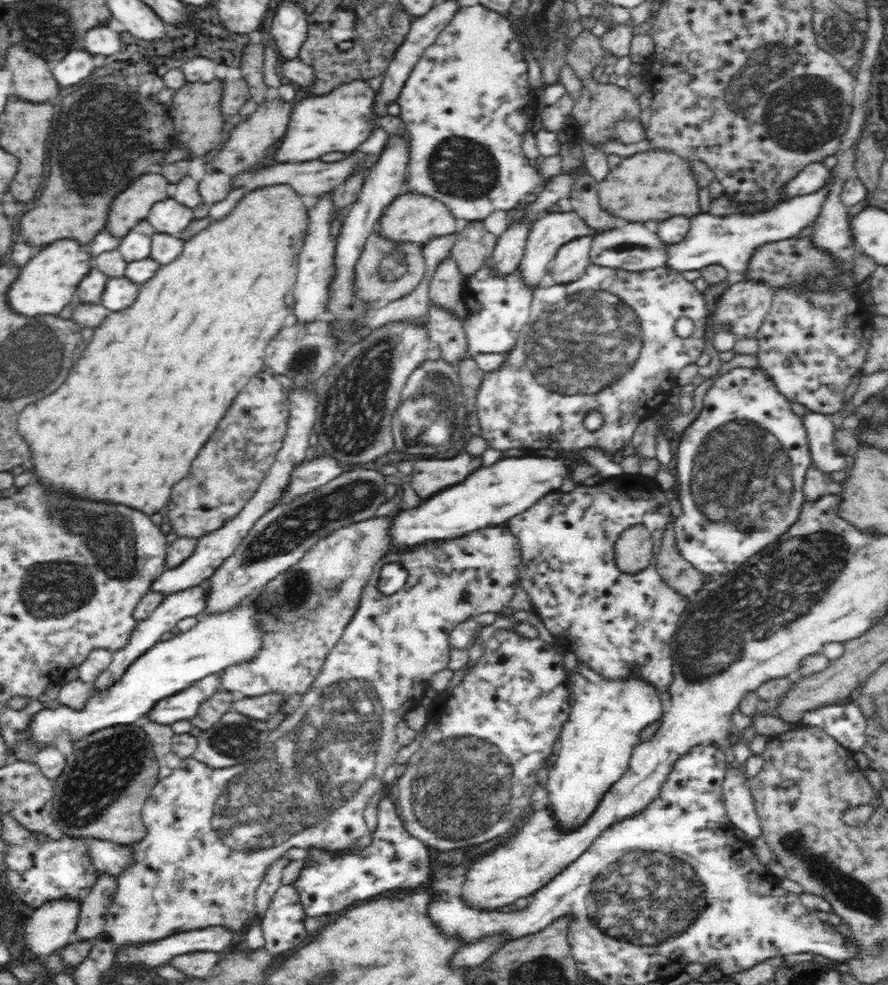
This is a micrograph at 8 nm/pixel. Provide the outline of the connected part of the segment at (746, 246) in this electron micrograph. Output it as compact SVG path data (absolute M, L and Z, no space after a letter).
M834 172L824 179L823 185L809 192L776 204L774 208L754 215L711 216L709 213L690 218L691 226L684 240L677 243L664 243L665 266L684 272L698 269L712 263L722 263L727 272L742 274L753 248L766 241L790 238L800 234L803 228L812 226L821 214L824 202L828 200L830 186L834 182Z

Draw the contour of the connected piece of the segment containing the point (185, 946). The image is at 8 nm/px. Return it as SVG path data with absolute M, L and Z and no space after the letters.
M224 925L184 931L143 947L126 948L116 956L115 963L142 963L152 967L168 964L175 956L194 951L220 951L237 942L238 930Z

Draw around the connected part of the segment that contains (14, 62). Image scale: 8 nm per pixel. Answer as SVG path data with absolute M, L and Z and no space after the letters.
M12 46L4 58L12 74L14 96L28 103L42 104L58 92L58 84L49 69L50 65L40 56Z

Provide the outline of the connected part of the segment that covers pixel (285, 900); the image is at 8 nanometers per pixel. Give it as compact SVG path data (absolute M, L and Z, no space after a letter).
M282 884L259 924L266 950L280 954L300 946L307 934L303 925L306 917L296 889L291 884Z

